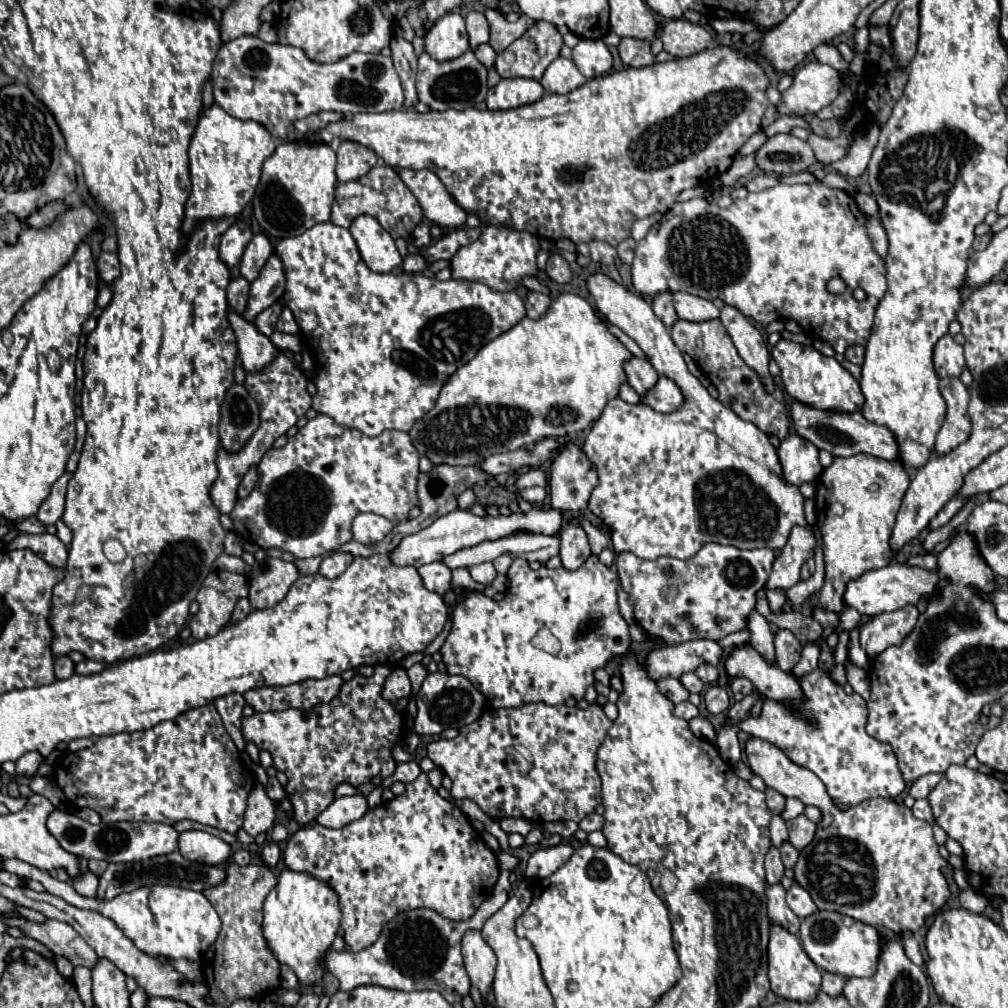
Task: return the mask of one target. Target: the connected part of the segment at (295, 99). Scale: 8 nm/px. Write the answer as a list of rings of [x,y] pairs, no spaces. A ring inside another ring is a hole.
[[[239,36],[225,42],[213,62],[213,96],[215,104],[229,116],[239,120],[253,120],[267,128],[273,138],[285,140],[293,132],[293,120],[317,114],[321,110],[341,112],[343,116],[357,112],[387,112],[403,108],[403,88],[389,56],[353,52],[333,64],[317,64],[305,56],[303,50],[281,44],[267,44],[257,36]]]

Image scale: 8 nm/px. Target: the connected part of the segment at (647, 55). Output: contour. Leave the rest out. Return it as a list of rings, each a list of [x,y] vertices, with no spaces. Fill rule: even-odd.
[[[623,38],[619,44],[619,56],[623,64],[631,68],[645,68],[645,66],[655,64],[655,58],[651,54],[651,44],[645,40]]]

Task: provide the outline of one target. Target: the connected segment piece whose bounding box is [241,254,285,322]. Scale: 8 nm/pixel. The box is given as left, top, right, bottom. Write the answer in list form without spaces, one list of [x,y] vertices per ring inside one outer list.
[[[273,254],[267,260],[265,268],[261,270],[259,278],[251,284],[251,294],[249,294],[249,300],[247,300],[247,308],[245,308],[245,312],[241,316],[247,322],[253,322],[265,308],[273,306],[279,300],[279,296],[283,296],[283,290],[285,290],[283,264]]]

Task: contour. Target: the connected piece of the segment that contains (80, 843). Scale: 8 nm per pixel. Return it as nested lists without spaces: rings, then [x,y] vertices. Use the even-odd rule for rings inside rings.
[[[53,810],[47,818],[47,830],[57,838],[61,848],[75,856],[107,860],[107,862],[141,862],[153,856],[177,852],[179,832],[169,824],[155,822],[113,822],[113,824],[89,824],[75,814]]]

